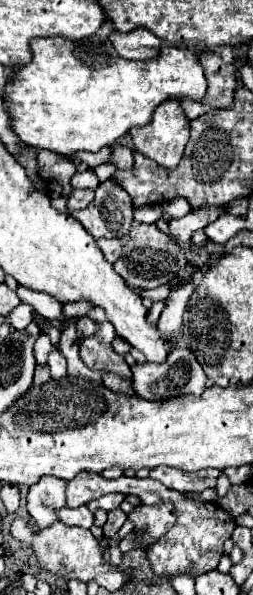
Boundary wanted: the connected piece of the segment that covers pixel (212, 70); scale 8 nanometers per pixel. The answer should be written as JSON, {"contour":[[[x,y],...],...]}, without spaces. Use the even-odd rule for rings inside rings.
{"contour":[[[202,52],[200,62],[204,66],[206,78],[208,78],[208,92],[202,102],[196,100],[182,100],[184,114],[188,120],[194,120],[210,110],[218,108],[230,108],[234,104],[234,88],[236,88],[236,68],[230,64],[224,64],[222,58],[214,52]]]}

